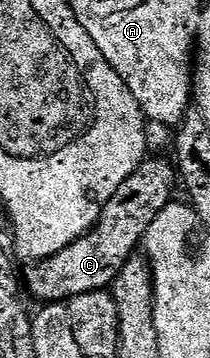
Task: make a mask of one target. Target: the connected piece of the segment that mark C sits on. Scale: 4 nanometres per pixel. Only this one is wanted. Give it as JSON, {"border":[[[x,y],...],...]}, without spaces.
{"border":[[[145,157],[140,167],[122,180],[118,192],[110,196],[102,208],[100,219],[87,234],[45,262],[29,265],[25,274],[23,271],[22,282],[27,293],[32,293],[40,304],[67,304],[86,292],[108,290],[128,259],[137,253],[158,212],[168,209],[169,202],[174,198],[172,189],[175,186],[177,189],[178,171],[169,159],[167,162],[164,158]]]}

